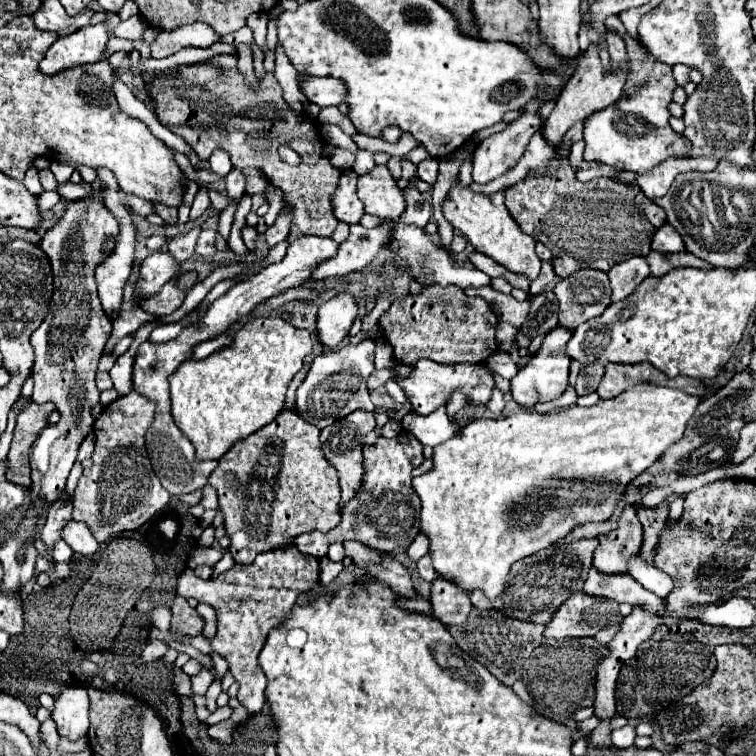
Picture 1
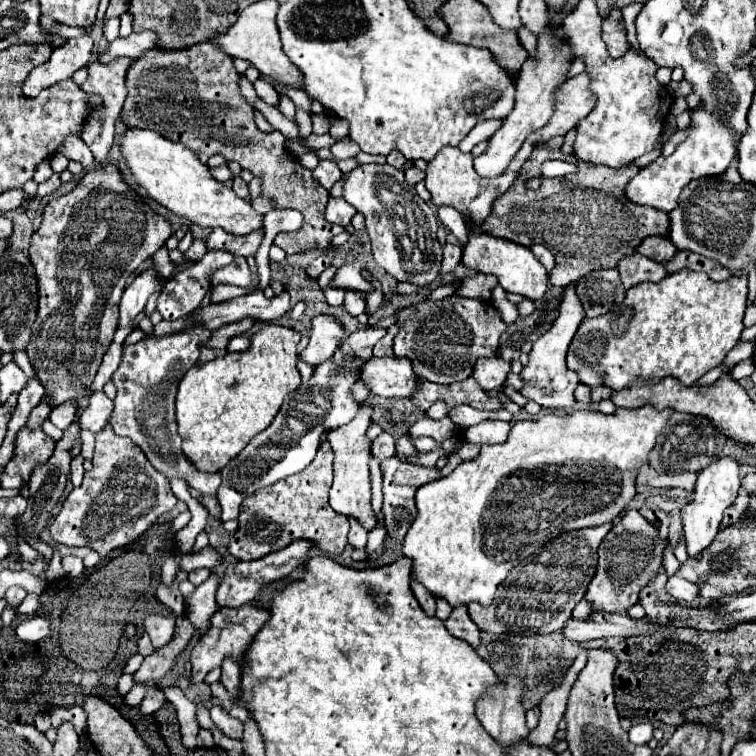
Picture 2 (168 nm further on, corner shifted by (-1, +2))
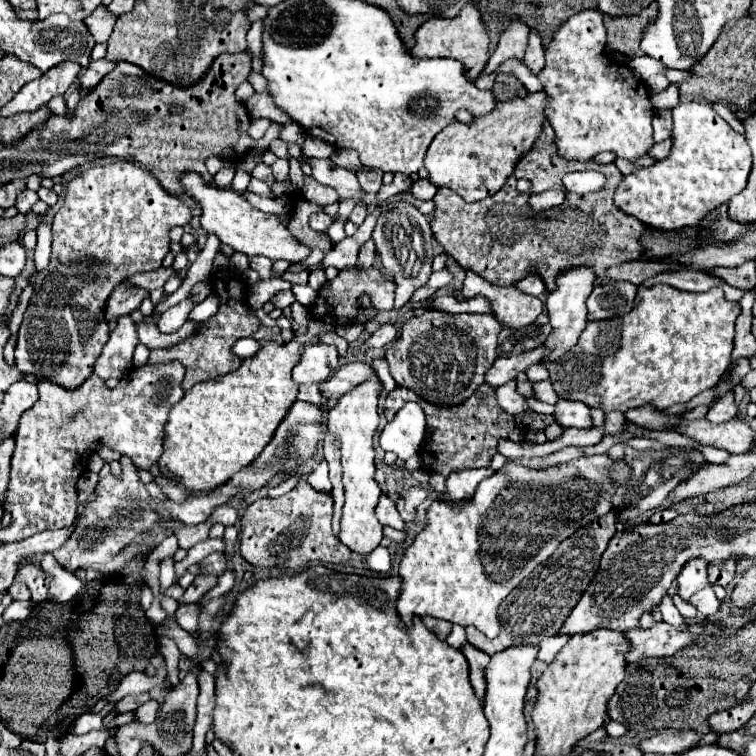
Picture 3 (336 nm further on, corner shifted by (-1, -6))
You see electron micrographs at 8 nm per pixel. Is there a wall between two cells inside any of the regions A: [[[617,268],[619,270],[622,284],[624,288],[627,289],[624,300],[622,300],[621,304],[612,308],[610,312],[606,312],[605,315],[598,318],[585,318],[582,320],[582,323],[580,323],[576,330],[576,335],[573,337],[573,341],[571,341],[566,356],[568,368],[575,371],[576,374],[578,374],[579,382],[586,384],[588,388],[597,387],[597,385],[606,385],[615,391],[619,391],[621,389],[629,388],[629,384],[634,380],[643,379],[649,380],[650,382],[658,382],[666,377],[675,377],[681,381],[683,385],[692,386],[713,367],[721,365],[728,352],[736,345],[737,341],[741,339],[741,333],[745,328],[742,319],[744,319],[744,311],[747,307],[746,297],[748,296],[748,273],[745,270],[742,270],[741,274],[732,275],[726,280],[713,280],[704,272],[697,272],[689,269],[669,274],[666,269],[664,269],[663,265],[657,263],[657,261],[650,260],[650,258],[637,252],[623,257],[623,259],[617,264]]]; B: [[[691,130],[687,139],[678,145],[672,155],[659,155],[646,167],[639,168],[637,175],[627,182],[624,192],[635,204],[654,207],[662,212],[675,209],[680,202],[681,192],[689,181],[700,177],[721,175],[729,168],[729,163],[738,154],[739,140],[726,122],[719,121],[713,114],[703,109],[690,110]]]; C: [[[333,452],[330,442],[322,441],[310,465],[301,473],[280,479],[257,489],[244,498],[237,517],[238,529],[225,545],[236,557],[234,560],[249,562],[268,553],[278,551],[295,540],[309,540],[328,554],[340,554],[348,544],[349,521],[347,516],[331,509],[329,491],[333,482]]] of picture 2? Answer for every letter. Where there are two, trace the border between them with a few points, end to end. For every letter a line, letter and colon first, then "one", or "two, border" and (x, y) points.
A: two, border (668, 274), (660, 280), (640, 282), (627, 289)
B: one
C: one

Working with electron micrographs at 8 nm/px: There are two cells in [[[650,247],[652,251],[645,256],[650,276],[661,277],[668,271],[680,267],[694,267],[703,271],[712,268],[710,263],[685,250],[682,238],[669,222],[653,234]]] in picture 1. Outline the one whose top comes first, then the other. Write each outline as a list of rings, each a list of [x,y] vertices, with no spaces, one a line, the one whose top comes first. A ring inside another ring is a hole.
[[[669,222],[665,223],[664,227],[660,227],[653,234],[650,247],[651,250],[662,254],[681,253],[681,251],[685,251],[682,238]]]
[[[652,250],[645,256],[645,260],[649,264],[650,276],[653,277],[661,277],[668,271],[680,267],[694,267],[703,271],[709,271],[712,268],[710,263],[699,259],[687,250],[673,254],[662,254]]]

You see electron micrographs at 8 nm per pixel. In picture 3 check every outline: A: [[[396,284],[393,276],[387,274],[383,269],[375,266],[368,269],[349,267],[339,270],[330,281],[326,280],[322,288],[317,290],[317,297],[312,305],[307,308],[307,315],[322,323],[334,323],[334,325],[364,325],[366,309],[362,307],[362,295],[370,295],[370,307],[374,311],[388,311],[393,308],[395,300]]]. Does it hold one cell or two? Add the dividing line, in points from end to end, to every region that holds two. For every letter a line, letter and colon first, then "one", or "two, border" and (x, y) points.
A: one

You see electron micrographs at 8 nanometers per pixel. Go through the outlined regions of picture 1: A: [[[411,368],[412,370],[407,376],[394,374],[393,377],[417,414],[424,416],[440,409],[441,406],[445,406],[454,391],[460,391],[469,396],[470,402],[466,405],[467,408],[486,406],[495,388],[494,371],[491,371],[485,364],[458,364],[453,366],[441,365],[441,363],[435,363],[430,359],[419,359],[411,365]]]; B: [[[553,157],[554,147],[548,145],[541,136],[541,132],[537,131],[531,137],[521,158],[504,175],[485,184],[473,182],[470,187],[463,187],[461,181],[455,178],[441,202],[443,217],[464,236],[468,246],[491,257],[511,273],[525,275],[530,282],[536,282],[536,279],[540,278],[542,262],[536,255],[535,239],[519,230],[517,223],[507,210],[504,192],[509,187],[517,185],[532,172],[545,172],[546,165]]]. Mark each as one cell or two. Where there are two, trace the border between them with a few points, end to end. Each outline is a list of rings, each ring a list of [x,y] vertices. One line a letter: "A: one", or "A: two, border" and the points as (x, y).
A: one
B: two, border (469, 187), (485, 195), (496, 192), (499, 189), (504, 191)

